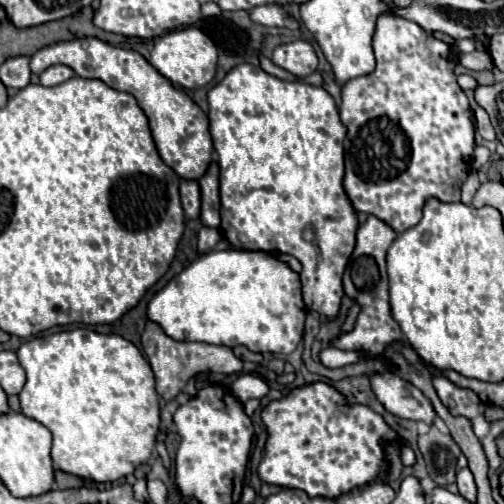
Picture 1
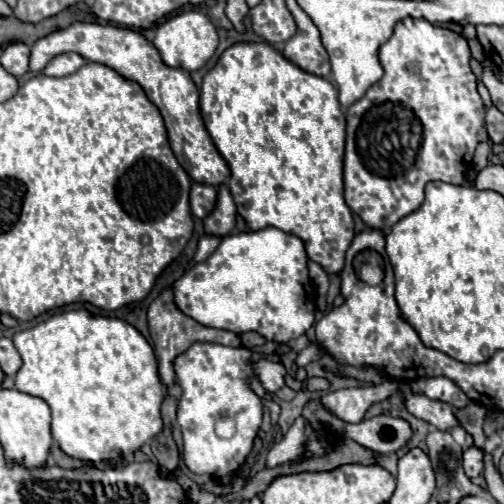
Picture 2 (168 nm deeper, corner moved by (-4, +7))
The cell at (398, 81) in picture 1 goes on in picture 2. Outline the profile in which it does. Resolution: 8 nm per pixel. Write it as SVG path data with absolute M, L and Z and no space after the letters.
M406 17L404 21L398 21L394 27L392 37L380 45L378 49L378 57L380 57L380 65L384 67L384 77L374 83L366 95L356 101L352 107L346 109L346 155L344 155L344 193L346 193L346 203L348 207L360 215L360 219L366 223L366 227L370 229L380 229L380 231L388 231L396 221L400 221L400 217L406 217L408 213L412 213L412 209L418 209L424 201L424 185L428 181L444 181L444 183L452 183L452 185L464 185L464 171L472 165L472 155L474 149L480 141L488 139L486 133L486 123L484 123L484 105L482 99L478 95L478 79L470 69L470 49L468 49L468 41L446 29L446 27L438 27L432 25L424 19L412 19Z

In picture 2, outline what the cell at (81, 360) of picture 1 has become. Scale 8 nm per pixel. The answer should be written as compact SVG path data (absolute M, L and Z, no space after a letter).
M74 309L18 331L12 341L22 357L22 367L14 375L16 389L44 397L52 411L52 437L66 455L96 465L134 453L162 431L160 403L164 399L164 387L158 377L158 363L150 343L130 323L116 317L90 315L86 309Z

